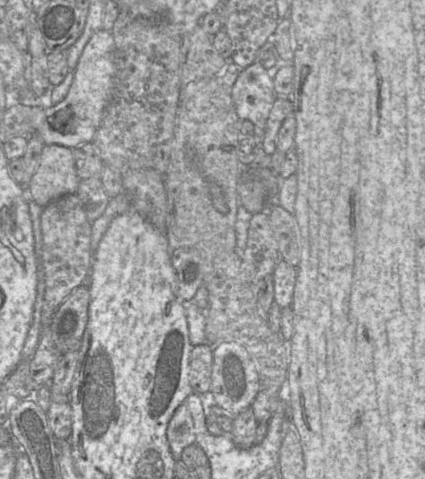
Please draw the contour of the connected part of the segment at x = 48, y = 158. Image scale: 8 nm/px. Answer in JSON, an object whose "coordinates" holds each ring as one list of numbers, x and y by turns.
{"coordinates":[[50,144,44,146,28,188,33,201,46,207,61,196,76,193,79,182,73,149]]}

